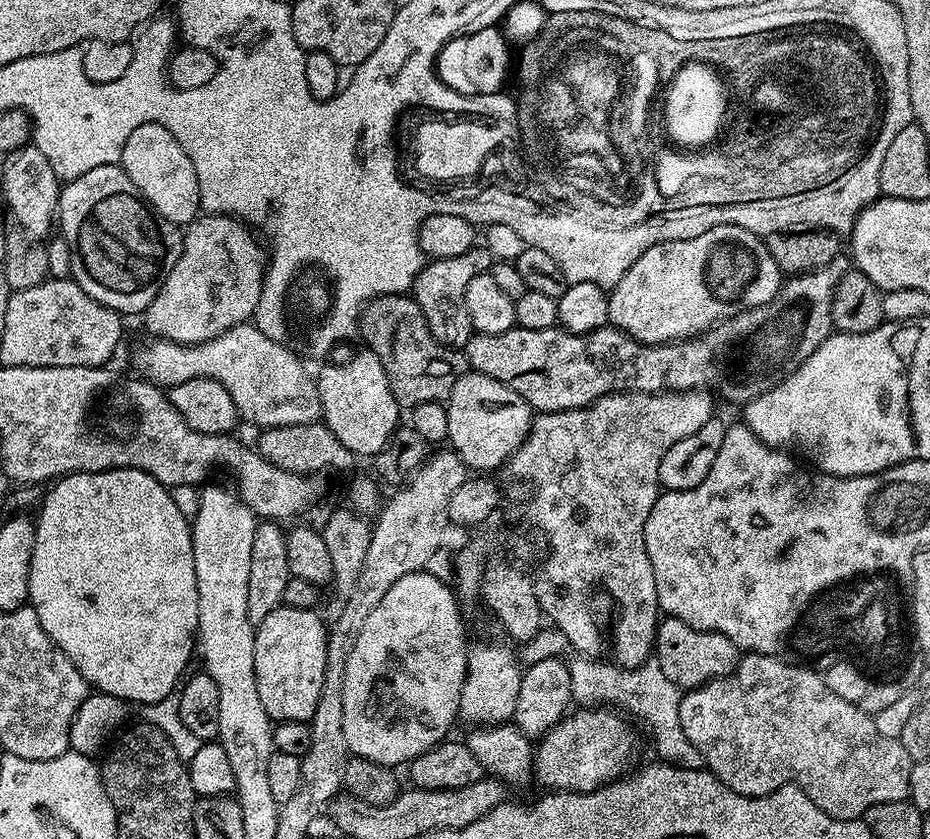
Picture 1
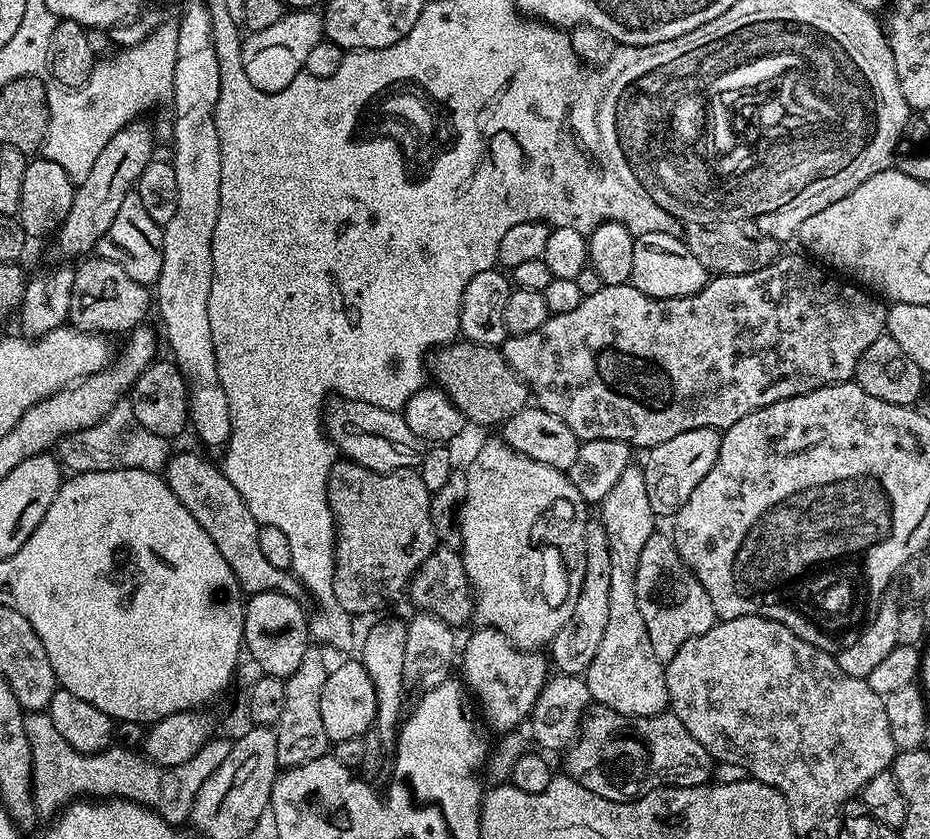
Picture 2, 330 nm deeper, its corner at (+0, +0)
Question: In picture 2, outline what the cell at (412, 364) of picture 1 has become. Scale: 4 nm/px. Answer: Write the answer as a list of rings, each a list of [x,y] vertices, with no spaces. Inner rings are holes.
[[[467,342],[443,345],[435,349],[431,357],[430,376],[431,379],[432,376],[436,379],[433,380],[435,387],[443,390],[451,398],[469,425],[503,425],[504,421],[529,407],[530,404],[528,385],[508,365],[499,347],[487,348],[484,344]]]

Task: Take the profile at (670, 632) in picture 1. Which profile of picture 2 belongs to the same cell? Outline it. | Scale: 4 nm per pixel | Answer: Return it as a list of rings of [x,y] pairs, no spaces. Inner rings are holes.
[[[654,534],[642,546],[642,554],[638,554],[638,570],[634,578],[634,590],[638,594],[638,614],[642,614],[642,622],[646,622],[646,634],[650,634],[650,646],[654,649],[654,654],[660,659],[660,663],[668,665],[670,658],[690,642],[690,638],[698,638],[698,634],[706,634],[718,622],[718,617],[714,606],[710,602],[710,594],[698,582],[698,578],[682,562],[682,554],[674,546],[671,535]]]

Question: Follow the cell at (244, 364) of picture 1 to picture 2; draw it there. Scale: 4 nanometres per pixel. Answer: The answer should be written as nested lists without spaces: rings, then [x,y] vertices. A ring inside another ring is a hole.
[[[336,398],[327,405],[322,417],[326,435],[341,457],[375,472],[393,472],[399,468],[419,469],[426,451],[425,441],[406,426],[400,412],[391,412],[357,400]]]

